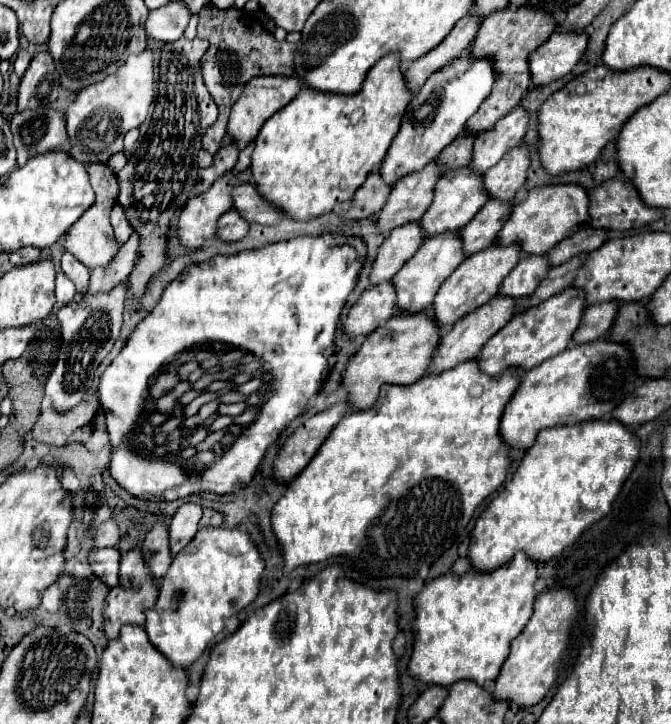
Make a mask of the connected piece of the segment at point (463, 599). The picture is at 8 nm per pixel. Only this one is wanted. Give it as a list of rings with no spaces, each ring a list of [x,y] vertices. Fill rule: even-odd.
[[[516,553],[506,565],[498,567],[492,573],[478,573],[470,569],[464,575],[446,573],[430,581],[414,599],[414,647],[408,663],[408,673],[428,685],[450,687],[456,681],[468,679],[478,683],[480,687],[488,687],[498,677],[500,667],[510,653],[510,643],[520,635],[520,631],[528,623],[528,617],[532,615],[536,577],[536,565],[524,553]]]

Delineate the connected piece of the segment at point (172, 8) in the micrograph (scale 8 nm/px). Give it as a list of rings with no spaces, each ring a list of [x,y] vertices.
[[[170,1],[168,5],[150,11],[146,21],[146,33],[156,41],[176,41],[184,33],[188,21],[188,7],[184,7],[180,1]]]

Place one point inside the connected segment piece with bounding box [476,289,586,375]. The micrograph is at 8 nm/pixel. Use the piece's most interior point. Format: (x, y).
(531, 337)

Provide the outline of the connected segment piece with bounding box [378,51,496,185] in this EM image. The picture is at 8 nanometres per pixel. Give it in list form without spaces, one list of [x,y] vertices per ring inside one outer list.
[[[464,51],[462,57],[458,57],[450,67],[434,73],[424,83],[416,99],[408,103],[400,131],[378,167],[384,183],[394,185],[400,177],[420,171],[424,169],[424,165],[428,165],[428,161],[434,161],[440,155],[440,151],[464,131],[466,121],[478,111],[480,103],[490,95],[494,81],[496,73],[492,69],[492,63],[488,59],[472,61],[470,51]]]

